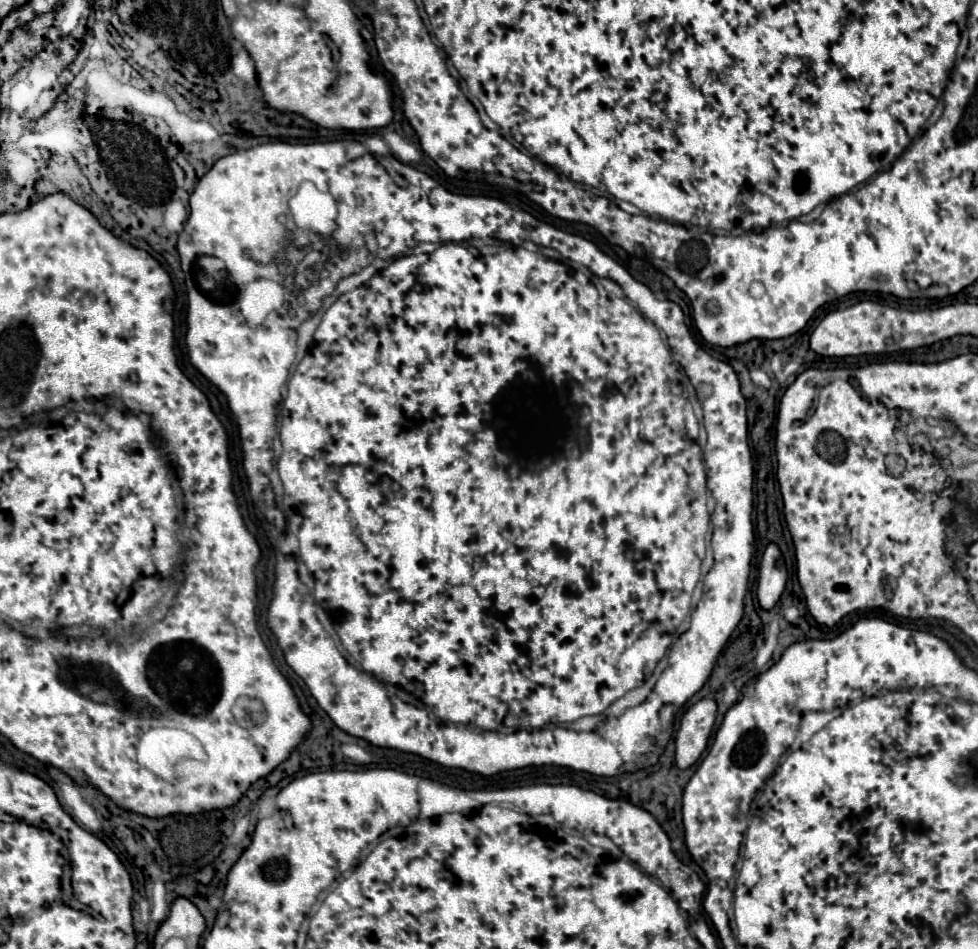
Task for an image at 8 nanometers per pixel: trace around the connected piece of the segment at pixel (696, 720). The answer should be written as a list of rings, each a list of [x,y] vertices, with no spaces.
[[[700,699],[684,715],[676,735],[676,765],[688,769],[704,753],[716,721],[716,701]]]

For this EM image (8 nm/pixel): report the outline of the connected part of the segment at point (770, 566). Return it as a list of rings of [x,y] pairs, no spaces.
[[[770,543],[764,551],[758,573],[758,603],[762,609],[772,609],[786,587],[786,569],[780,559],[780,549]]]

